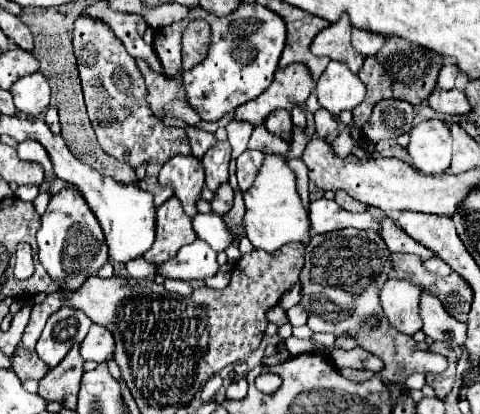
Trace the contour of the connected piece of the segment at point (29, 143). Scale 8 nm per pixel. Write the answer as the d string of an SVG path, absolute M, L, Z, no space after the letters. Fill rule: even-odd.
M25 140L25 142L17 144L17 154L19 154L23 160L39 162L39 164L45 168L45 176L47 176L49 182L55 178L55 174L53 174L53 164L51 164L51 160L49 160L45 148L43 148L39 142L35 142L35 140Z

